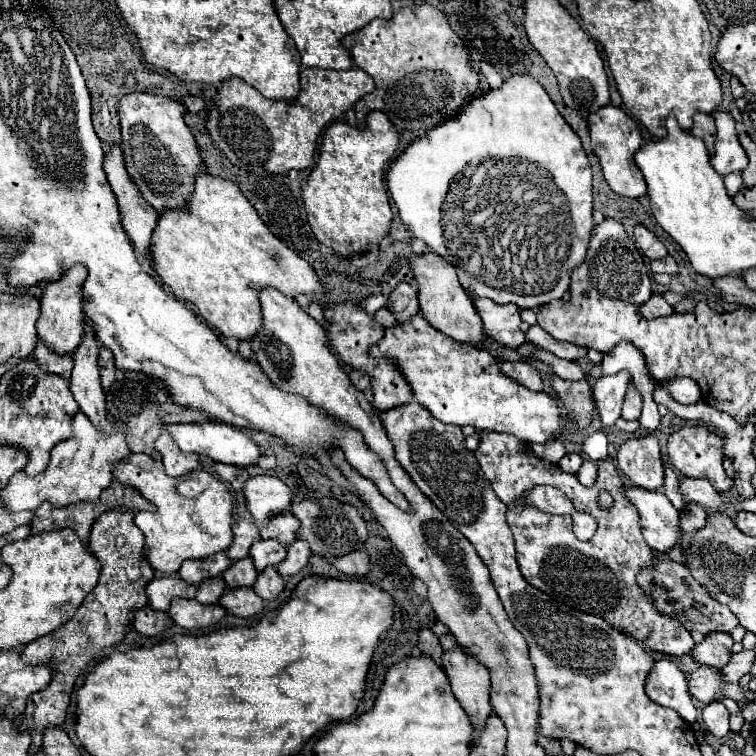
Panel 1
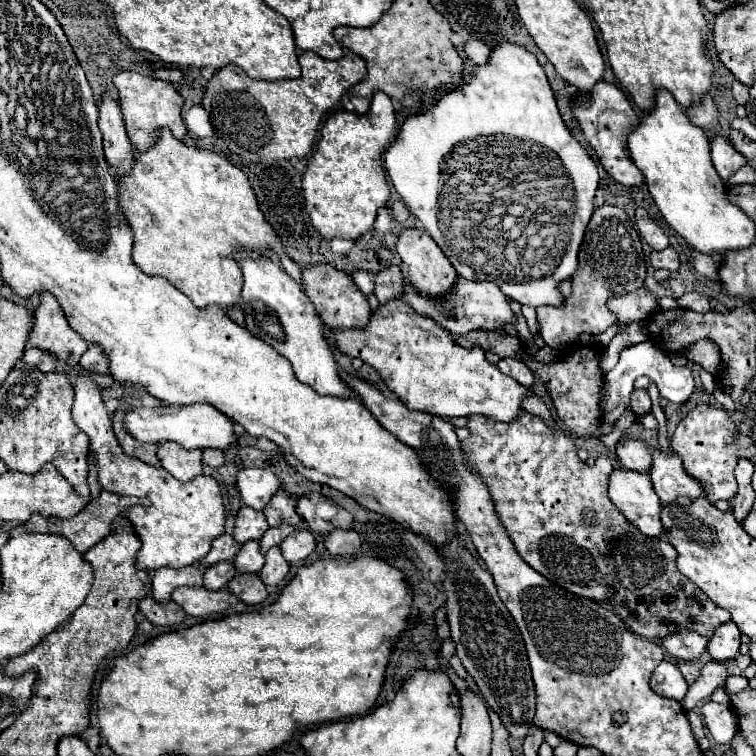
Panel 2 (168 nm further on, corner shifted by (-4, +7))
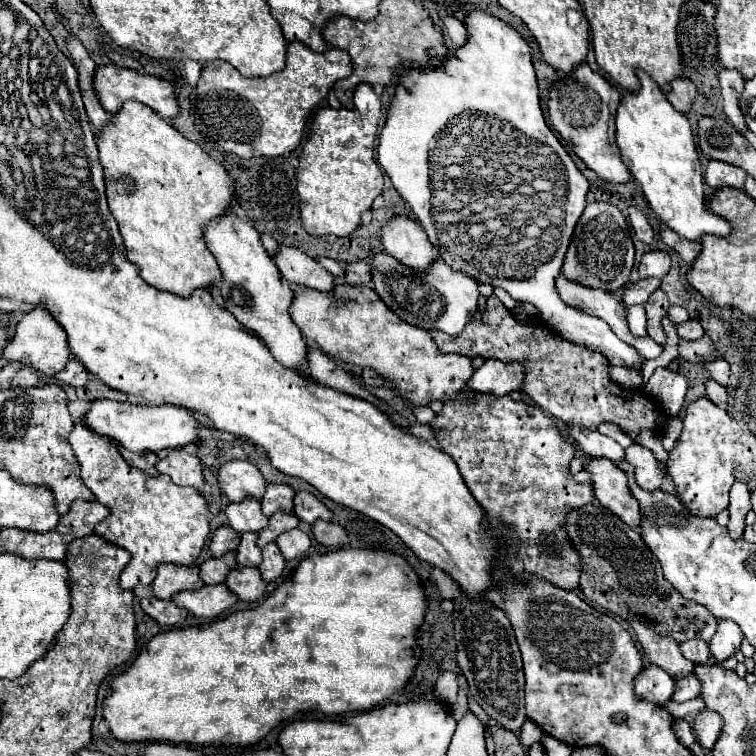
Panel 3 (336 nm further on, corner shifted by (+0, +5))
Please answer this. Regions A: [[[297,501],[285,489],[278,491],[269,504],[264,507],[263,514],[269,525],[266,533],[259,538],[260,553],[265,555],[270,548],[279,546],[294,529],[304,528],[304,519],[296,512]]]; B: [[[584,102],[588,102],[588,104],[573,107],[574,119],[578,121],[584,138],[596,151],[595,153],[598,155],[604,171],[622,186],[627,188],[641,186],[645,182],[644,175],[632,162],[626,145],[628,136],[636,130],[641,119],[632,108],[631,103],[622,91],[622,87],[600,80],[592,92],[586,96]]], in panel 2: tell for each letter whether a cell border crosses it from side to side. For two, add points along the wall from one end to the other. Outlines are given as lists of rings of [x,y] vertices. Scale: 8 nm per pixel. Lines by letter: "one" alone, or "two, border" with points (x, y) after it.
A: two, border (269, 527), (279, 523), (287, 523), (295, 528)
B: one

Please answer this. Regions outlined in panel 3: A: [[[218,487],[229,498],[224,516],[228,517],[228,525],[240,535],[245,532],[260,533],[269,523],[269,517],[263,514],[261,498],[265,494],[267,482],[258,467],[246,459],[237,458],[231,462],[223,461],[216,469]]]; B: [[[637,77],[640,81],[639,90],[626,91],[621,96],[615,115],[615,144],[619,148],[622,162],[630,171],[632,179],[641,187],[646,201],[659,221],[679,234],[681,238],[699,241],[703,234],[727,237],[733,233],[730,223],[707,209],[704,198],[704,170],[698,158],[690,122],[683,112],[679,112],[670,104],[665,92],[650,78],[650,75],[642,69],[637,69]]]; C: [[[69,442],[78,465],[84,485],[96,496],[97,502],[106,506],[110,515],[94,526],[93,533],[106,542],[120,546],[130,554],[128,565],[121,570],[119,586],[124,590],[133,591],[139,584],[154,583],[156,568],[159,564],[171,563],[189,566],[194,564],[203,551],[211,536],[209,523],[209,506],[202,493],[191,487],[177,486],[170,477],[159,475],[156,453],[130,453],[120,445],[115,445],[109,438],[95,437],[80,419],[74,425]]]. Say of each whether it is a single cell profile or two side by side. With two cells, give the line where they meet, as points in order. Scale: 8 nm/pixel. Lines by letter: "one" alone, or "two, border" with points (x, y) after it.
A: two, border (260, 499), (246, 496), (240, 501), (230, 503)
B: one
C: two, border (117, 445), (117, 450), (130, 465), (140, 469), (148, 476), (158, 475)

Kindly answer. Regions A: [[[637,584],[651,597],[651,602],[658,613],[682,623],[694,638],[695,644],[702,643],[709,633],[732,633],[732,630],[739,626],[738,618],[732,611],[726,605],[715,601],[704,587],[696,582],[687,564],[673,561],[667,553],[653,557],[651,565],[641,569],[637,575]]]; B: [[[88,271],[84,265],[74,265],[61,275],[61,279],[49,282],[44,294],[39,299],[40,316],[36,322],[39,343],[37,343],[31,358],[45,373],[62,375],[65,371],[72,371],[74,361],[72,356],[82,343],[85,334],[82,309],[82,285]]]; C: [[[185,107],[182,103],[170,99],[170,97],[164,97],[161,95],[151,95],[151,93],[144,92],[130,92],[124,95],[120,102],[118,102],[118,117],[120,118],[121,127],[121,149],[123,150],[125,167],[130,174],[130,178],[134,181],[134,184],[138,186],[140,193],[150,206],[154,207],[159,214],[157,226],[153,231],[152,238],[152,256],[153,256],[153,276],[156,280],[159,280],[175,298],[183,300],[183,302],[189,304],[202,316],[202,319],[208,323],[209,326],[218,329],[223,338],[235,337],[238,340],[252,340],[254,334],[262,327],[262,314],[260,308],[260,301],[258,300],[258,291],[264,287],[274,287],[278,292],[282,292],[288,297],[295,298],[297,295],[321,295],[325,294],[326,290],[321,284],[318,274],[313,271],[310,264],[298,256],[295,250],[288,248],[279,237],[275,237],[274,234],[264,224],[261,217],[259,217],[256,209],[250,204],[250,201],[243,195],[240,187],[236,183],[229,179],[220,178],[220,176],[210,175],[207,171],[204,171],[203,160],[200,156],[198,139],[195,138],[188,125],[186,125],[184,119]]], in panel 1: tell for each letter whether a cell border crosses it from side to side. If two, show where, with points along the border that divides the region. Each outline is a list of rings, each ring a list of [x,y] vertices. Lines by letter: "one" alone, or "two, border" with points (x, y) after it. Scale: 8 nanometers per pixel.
A: one
B: two, border (39, 342), (54, 352), (72, 355)
C: two, border (203, 171), (194, 178), (192, 189), (184, 205), (180, 207), (168, 206), (159, 214)

